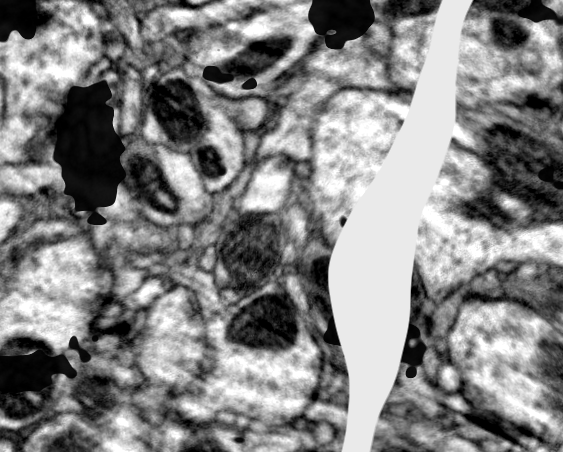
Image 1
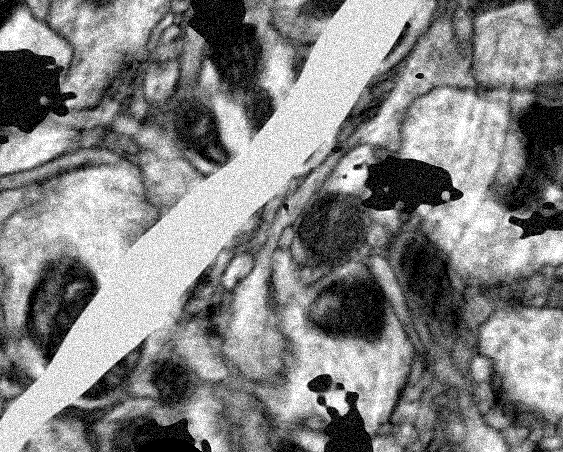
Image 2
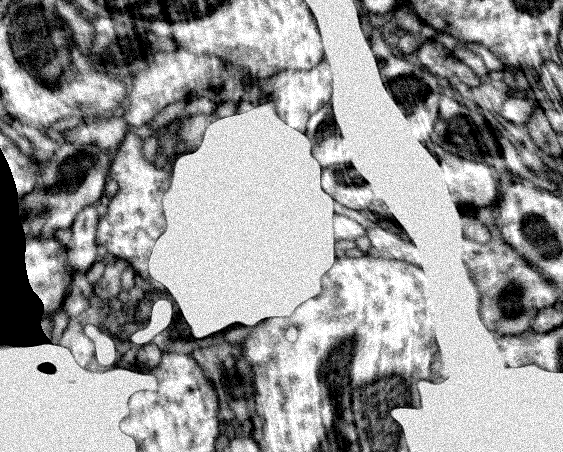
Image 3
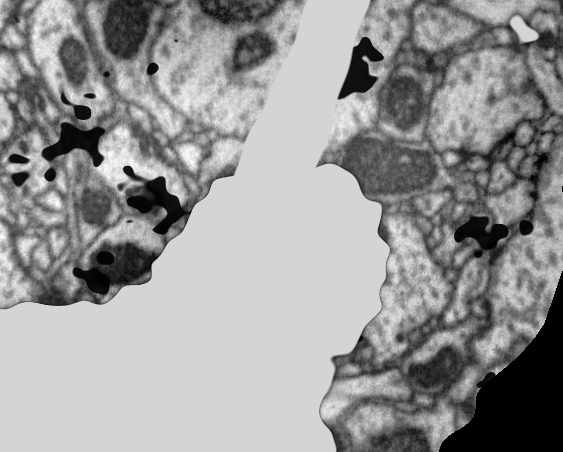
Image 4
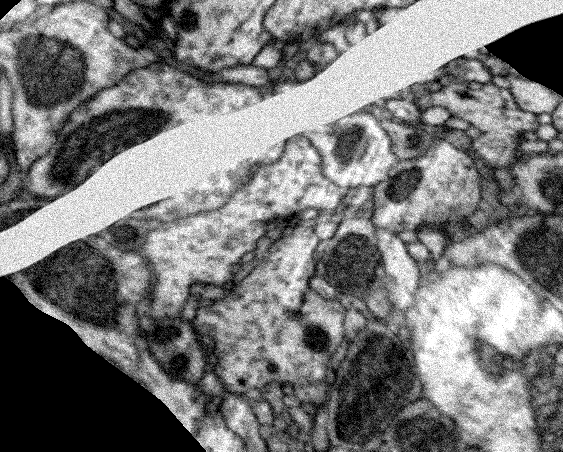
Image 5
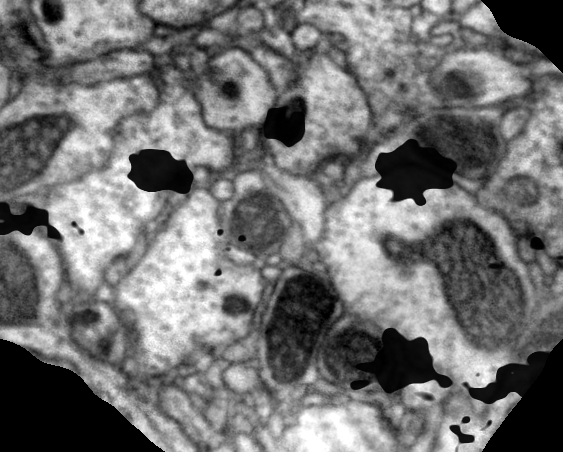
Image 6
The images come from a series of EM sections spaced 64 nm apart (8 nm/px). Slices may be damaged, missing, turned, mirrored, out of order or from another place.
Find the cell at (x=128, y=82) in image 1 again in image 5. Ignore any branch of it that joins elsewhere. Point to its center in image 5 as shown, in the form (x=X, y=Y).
(x=489, y=109)

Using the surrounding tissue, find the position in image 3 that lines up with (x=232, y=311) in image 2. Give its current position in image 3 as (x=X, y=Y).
(x=213, y=114)

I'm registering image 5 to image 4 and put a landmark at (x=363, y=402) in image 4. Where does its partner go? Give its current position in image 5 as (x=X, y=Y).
(x=153, y=281)

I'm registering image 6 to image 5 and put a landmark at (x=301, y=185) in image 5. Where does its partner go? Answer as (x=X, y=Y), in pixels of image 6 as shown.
(x=183, y=139)

